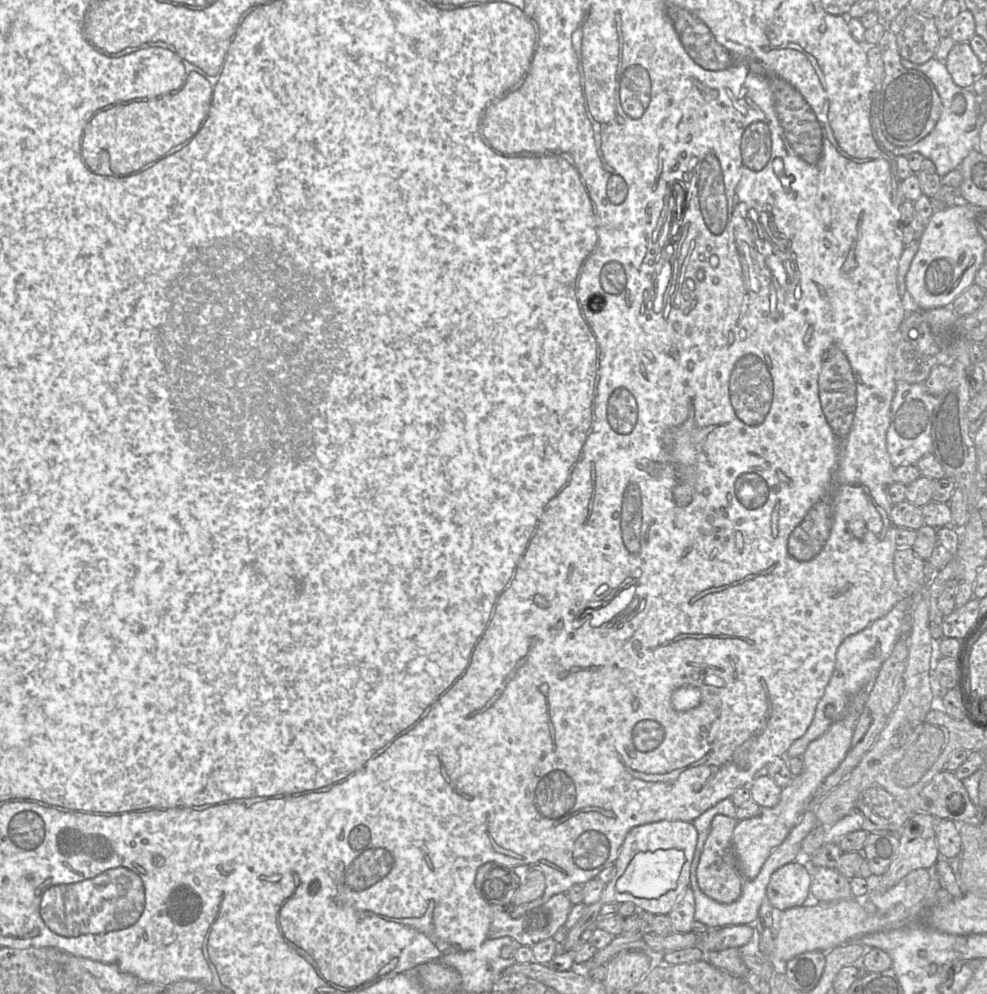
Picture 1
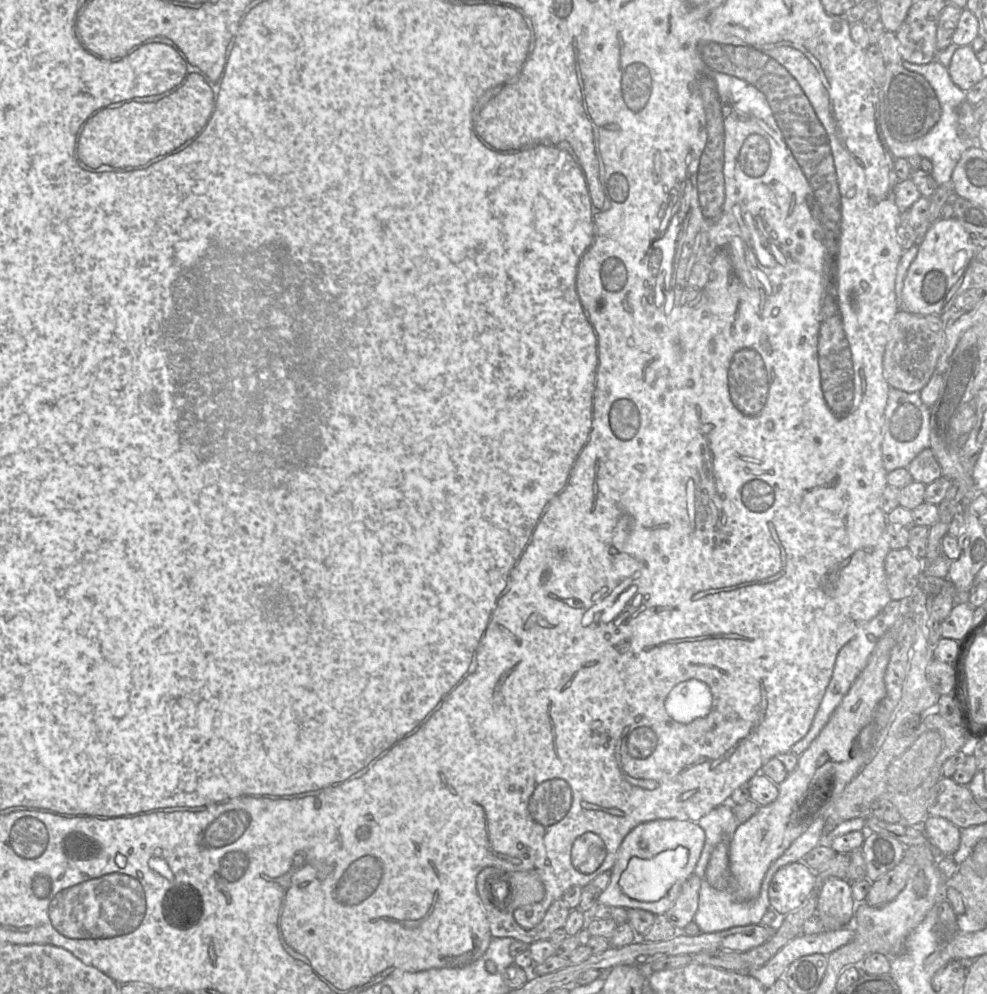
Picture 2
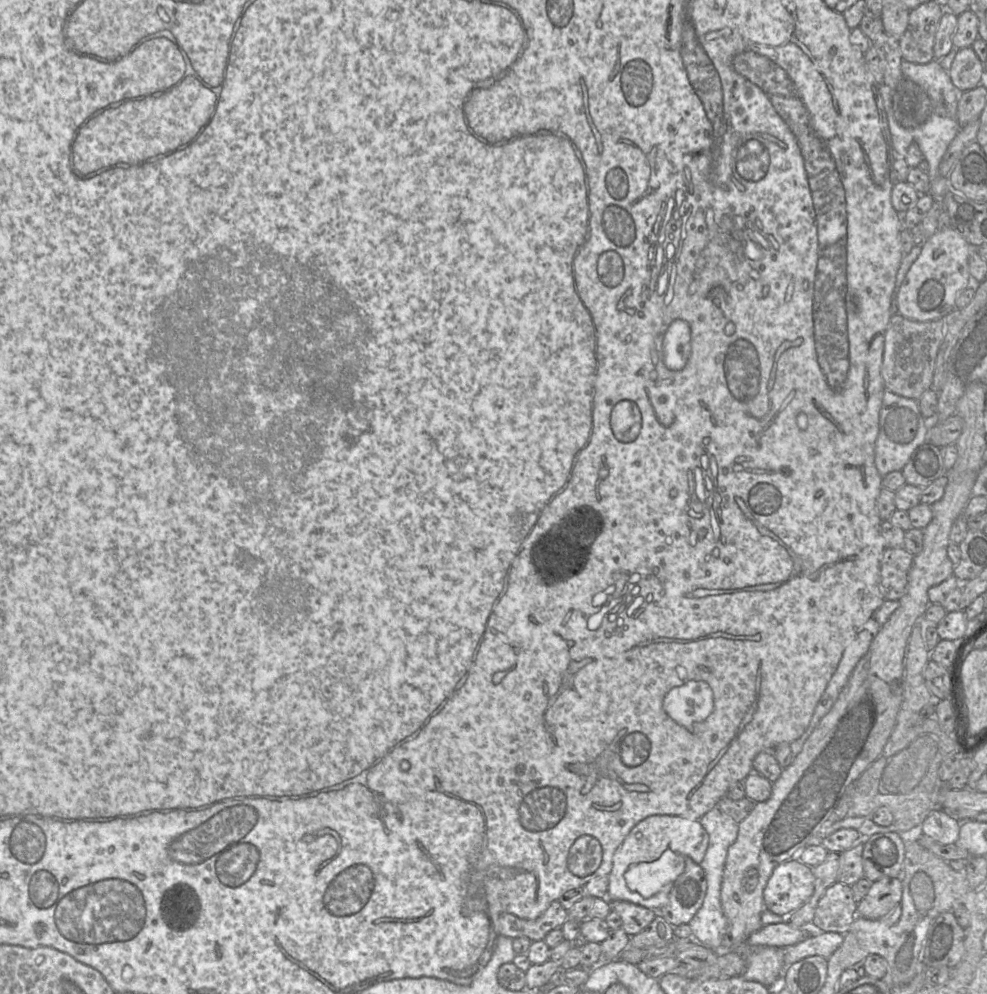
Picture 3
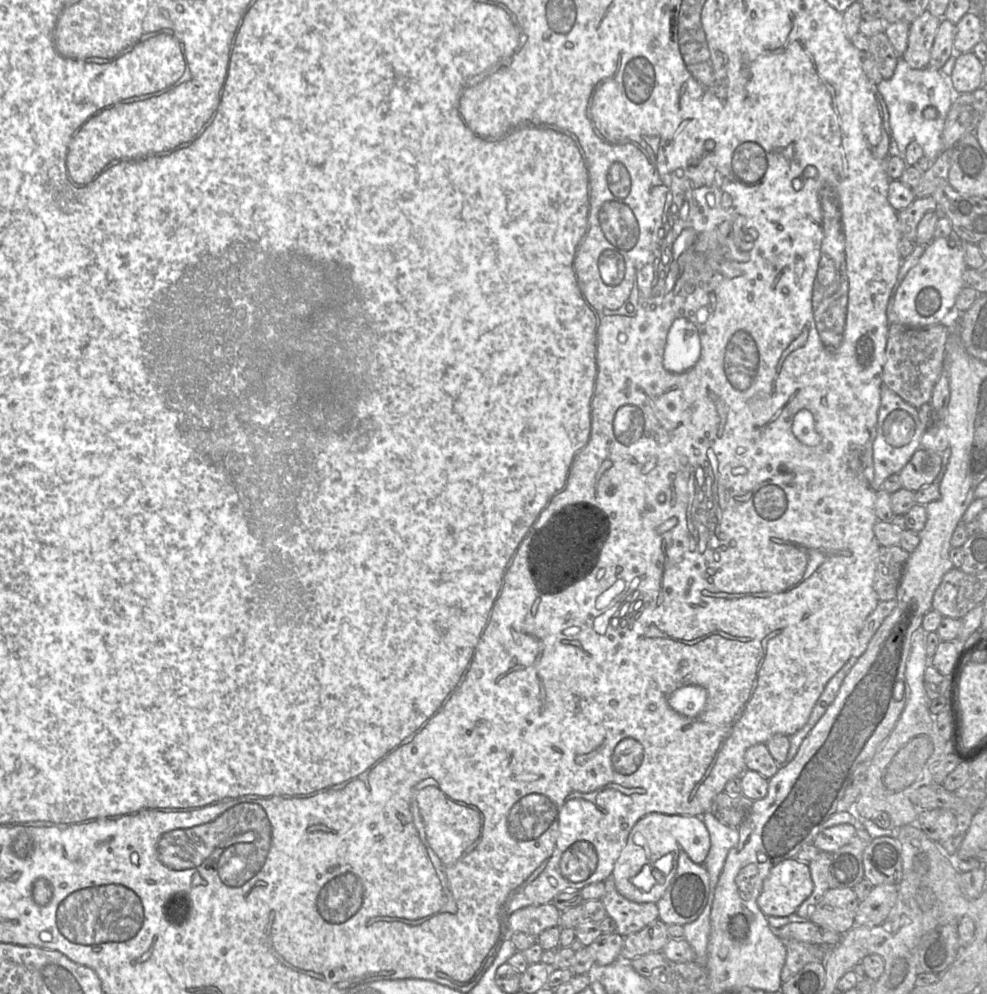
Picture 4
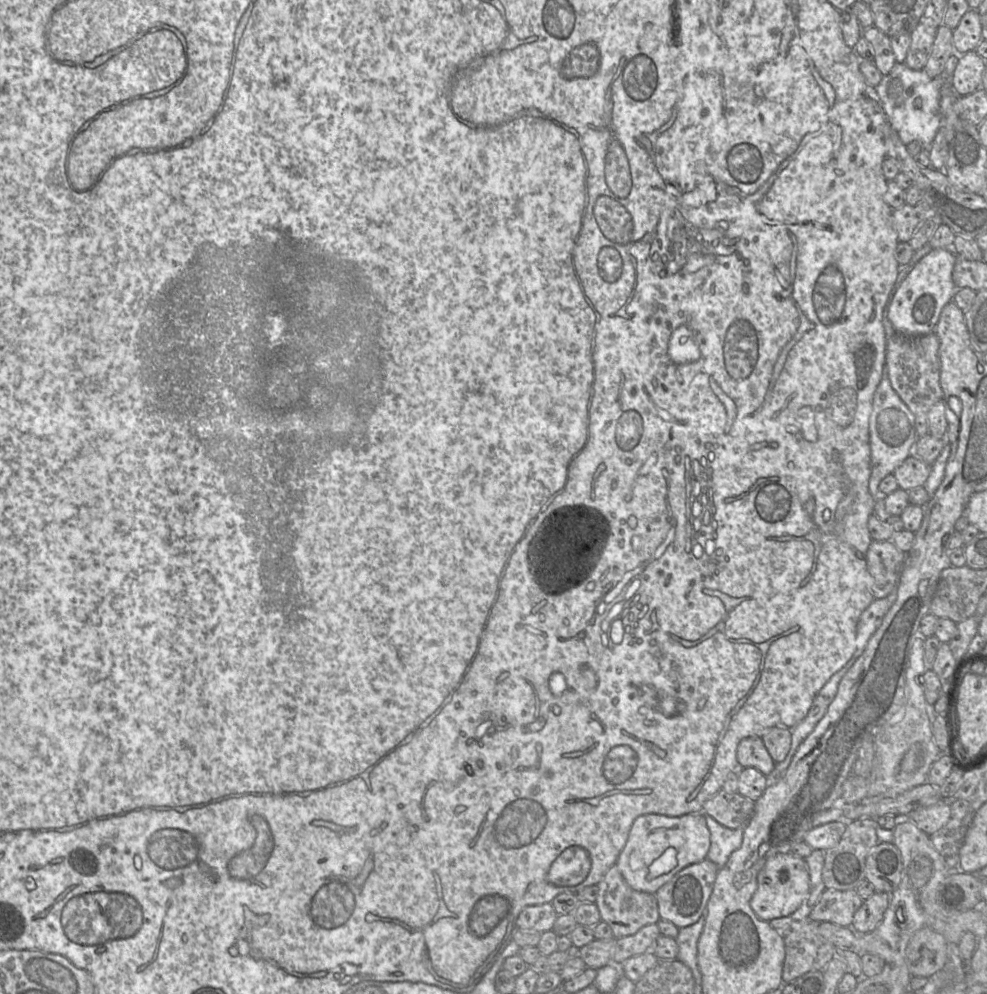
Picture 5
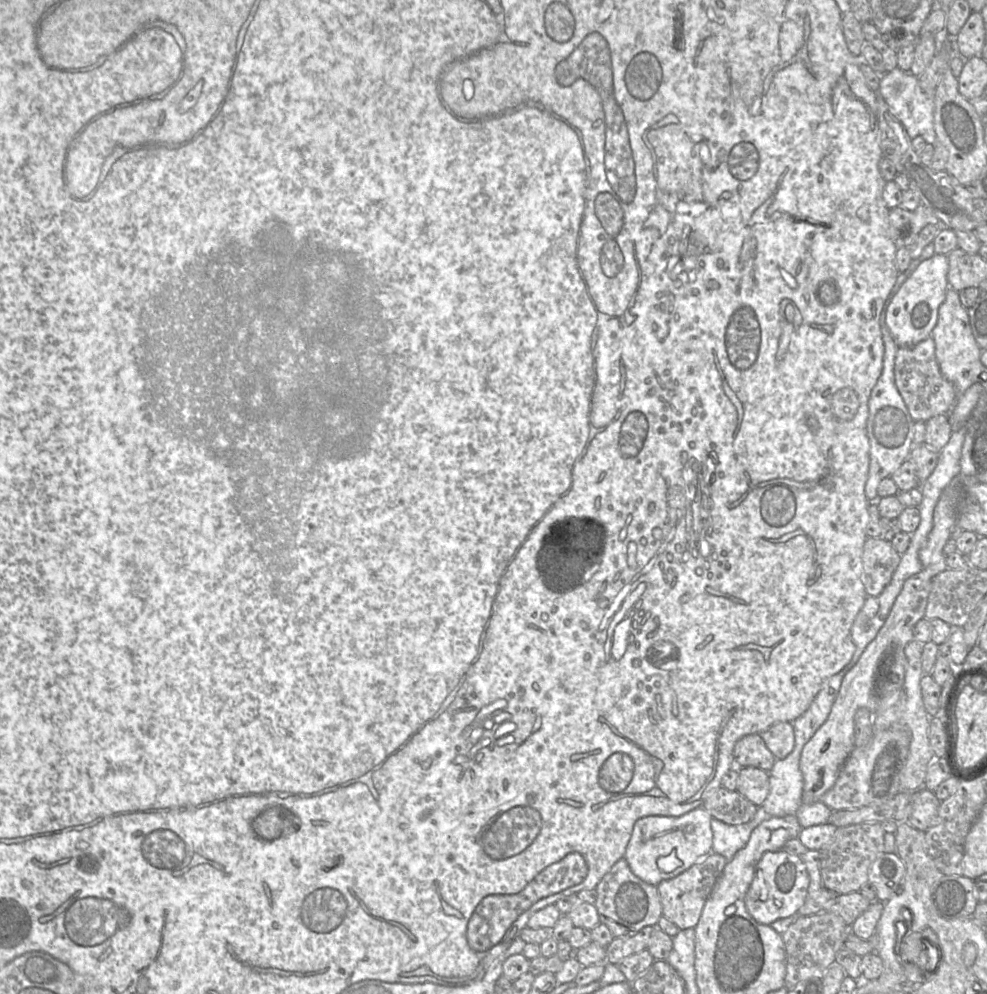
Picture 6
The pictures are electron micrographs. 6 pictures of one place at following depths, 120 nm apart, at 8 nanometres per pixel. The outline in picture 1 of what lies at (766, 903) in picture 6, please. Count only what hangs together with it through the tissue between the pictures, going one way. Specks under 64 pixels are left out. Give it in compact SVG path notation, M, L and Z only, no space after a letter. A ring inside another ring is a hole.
M805 859L776 870L767 885L767 901L779 912L804 905L810 900L811 868Z

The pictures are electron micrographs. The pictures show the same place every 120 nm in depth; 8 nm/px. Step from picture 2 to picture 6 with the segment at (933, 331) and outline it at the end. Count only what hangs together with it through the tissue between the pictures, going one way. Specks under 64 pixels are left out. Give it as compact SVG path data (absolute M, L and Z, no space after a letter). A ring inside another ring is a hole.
M932 337L911 347L899 347L894 364L895 385L914 421L924 421L937 416L948 415L954 407L957 396L951 382L941 374Z

